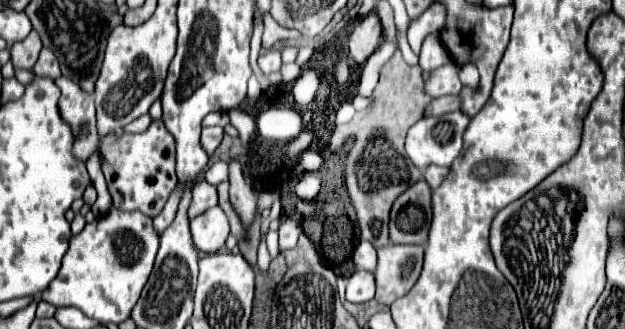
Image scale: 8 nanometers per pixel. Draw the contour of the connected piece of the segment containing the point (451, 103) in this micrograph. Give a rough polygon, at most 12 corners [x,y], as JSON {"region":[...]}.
{"region":[[446,95],[430,101],[428,115],[444,115],[460,107],[456,95]]}

